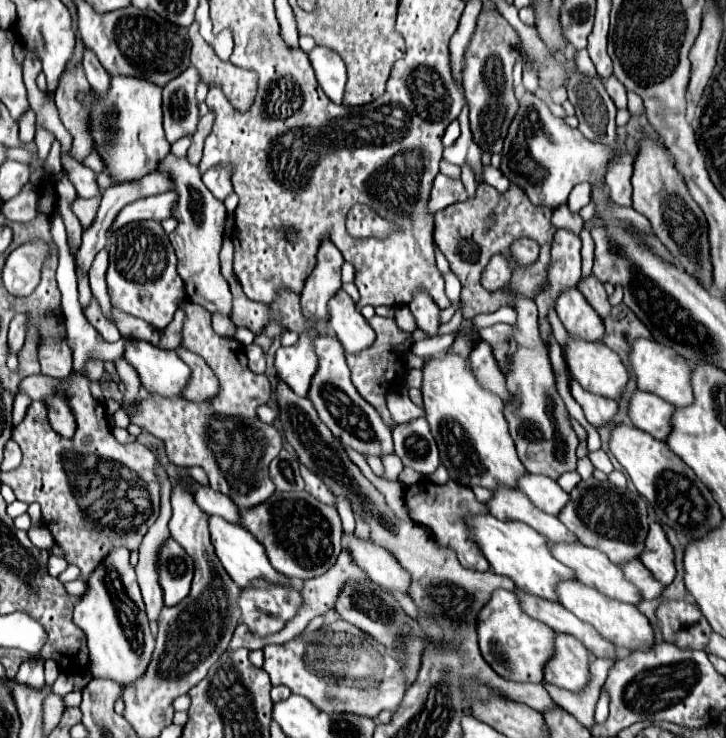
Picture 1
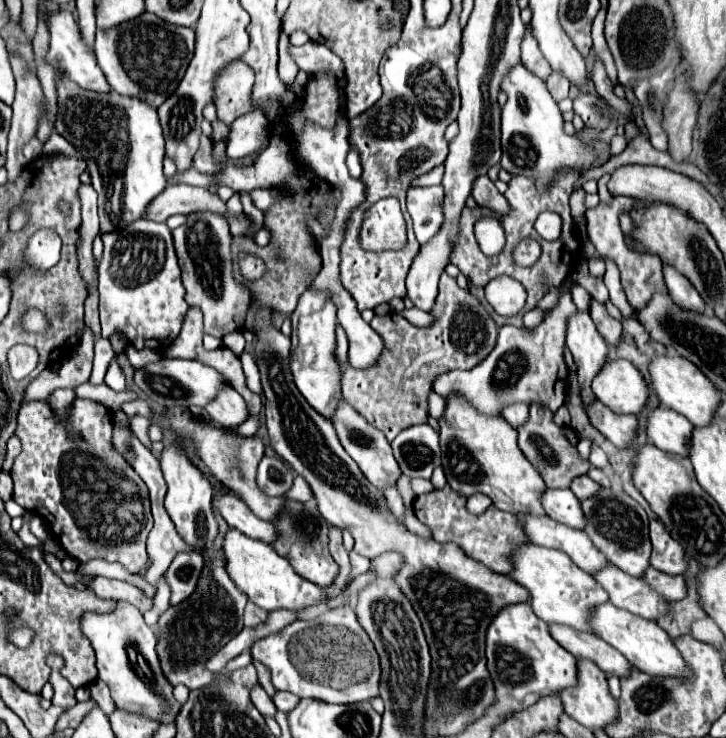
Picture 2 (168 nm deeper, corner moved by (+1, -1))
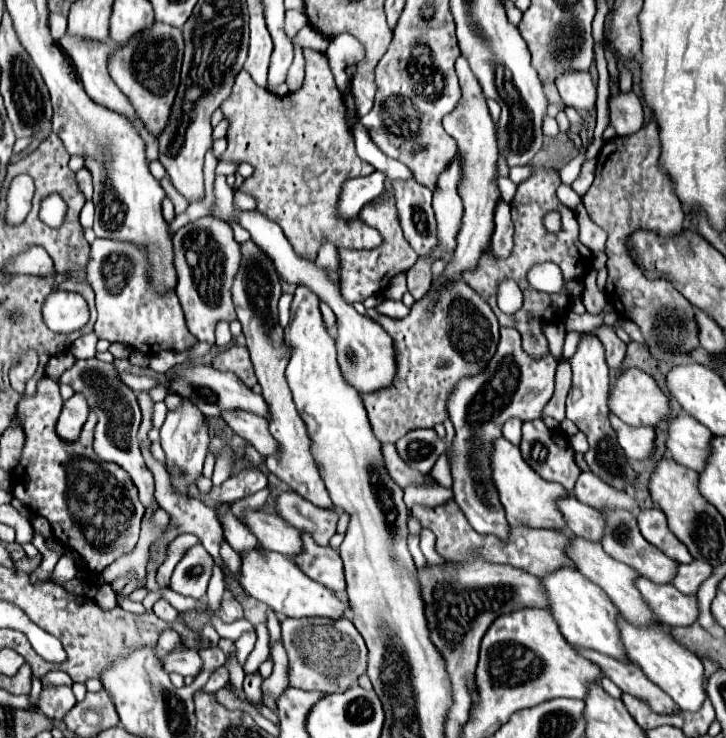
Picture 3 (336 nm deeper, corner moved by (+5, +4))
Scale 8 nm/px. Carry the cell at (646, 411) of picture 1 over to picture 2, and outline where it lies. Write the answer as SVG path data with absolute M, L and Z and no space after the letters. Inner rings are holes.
M657 408L649 416L647 434L657 448L687 458L693 428L695 426L675 410Z

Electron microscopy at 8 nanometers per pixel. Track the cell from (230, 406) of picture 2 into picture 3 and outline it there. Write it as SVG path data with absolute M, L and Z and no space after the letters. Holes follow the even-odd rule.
M225 411L221 419L243 439L247 439L261 455L271 455L277 451L277 443L267 429L267 419L247 413L247 411Z

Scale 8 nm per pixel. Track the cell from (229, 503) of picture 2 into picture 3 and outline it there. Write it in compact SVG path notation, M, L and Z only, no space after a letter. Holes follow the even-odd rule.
M245 511L241 515L245 527L257 537L259 545L267 551L277 551L281 555L297 555L301 551L301 537L299 529L287 525L279 515L261 511Z

